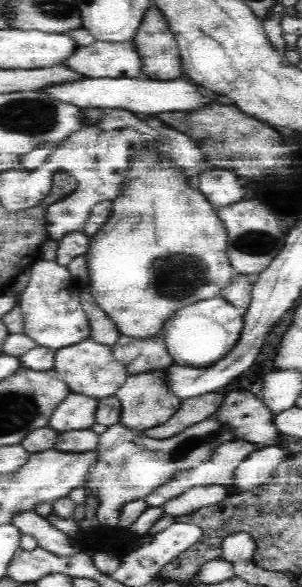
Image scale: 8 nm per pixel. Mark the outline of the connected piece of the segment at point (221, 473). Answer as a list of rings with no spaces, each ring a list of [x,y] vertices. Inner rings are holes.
[[[239,439],[238,441],[224,444],[218,448],[214,458],[206,464],[202,464],[192,470],[178,472],[172,480],[156,488],[144,498],[149,507],[160,507],[169,499],[179,496],[191,487],[200,484],[222,484],[228,486],[235,478],[238,466],[246,460],[250,454],[265,448],[268,443],[258,443]]]

